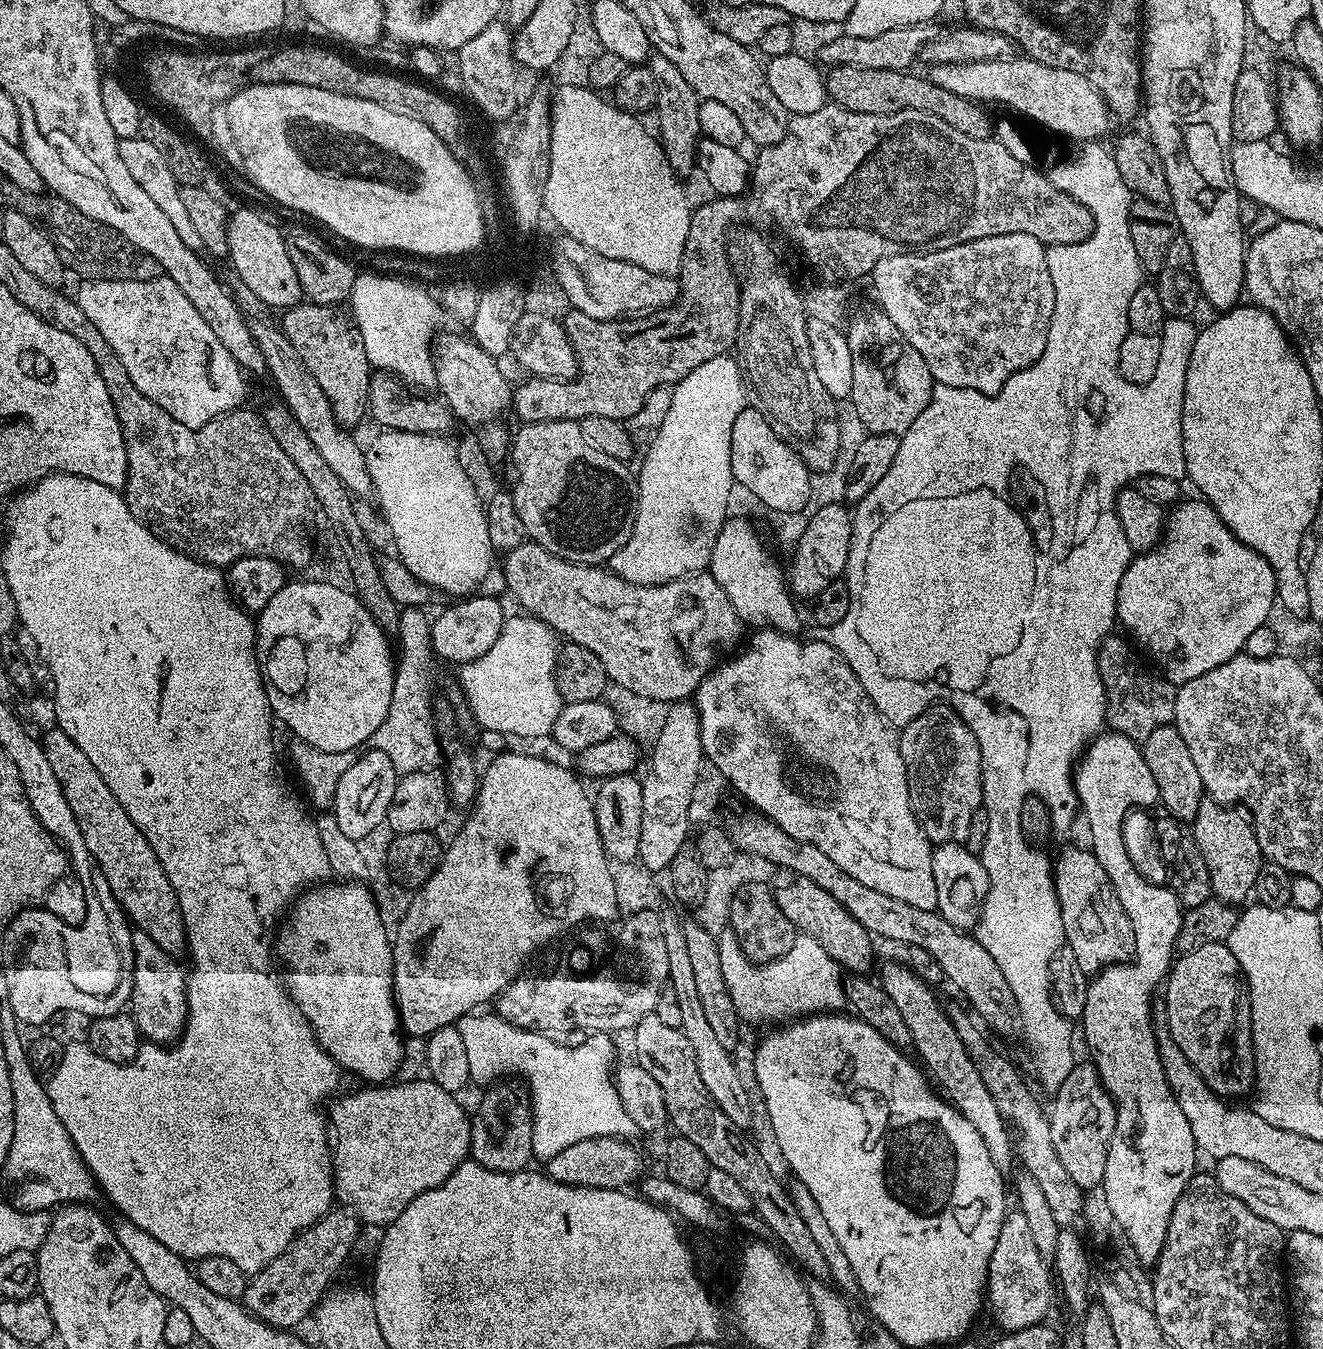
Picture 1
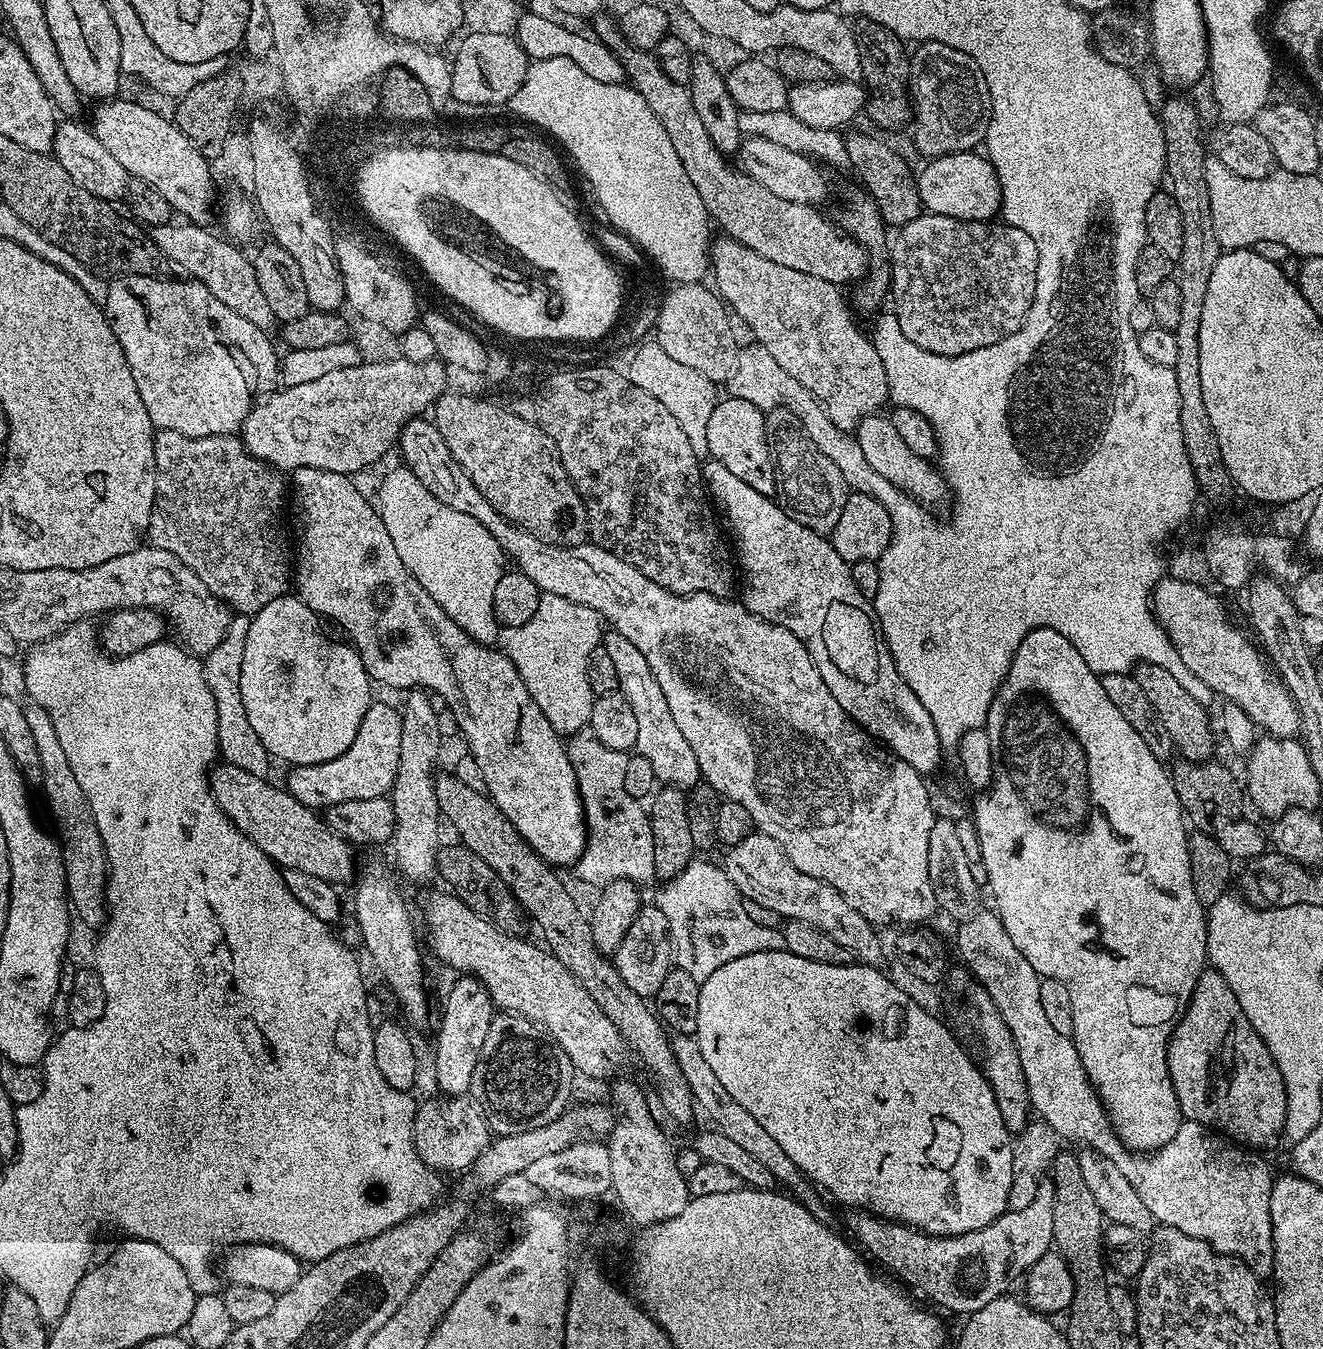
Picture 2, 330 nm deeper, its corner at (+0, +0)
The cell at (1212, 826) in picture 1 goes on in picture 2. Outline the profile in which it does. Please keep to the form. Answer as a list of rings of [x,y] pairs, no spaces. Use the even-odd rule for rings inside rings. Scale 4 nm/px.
[[[1137,664],[1130,675],[1134,678],[1134,682],[1138,682],[1138,686],[1142,686],[1146,699],[1150,701],[1150,706],[1154,706],[1162,726],[1166,726],[1172,739],[1173,749],[1186,760],[1211,761],[1213,759],[1212,728],[1214,732],[1214,724],[1213,721],[1212,724],[1208,721],[1209,709],[1194,698],[1190,698],[1190,694],[1182,690],[1182,682],[1178,682],[1174,674],[1162,670],[1162,666]]]

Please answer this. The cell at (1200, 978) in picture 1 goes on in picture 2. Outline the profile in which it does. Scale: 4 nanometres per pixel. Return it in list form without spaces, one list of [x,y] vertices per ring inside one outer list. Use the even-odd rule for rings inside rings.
[[[1205,970],[1194,986],[1190,1002],[1180,1013],[1172,1037],[1168,1040],[1168,1073],[1178,1098],[1180,1115],[1193,1120],[1248,1150],[1268,1148],[1284,1136],[1286,1122],[1286,1086],[1270,1050],[1258,1038],[1254,1026],[1242,1014],[1234,990],[1226,986],[1226,978],[1215,970]]]

